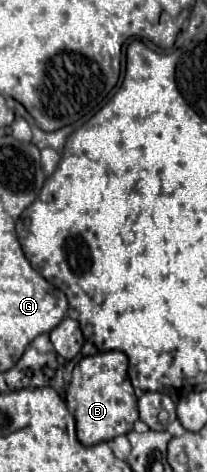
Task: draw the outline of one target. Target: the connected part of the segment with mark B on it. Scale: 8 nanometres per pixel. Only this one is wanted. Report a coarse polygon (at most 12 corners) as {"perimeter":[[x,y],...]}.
{"perimeter":[[82,357],[65,402],[82,445],[132,431],[128,357]]}

